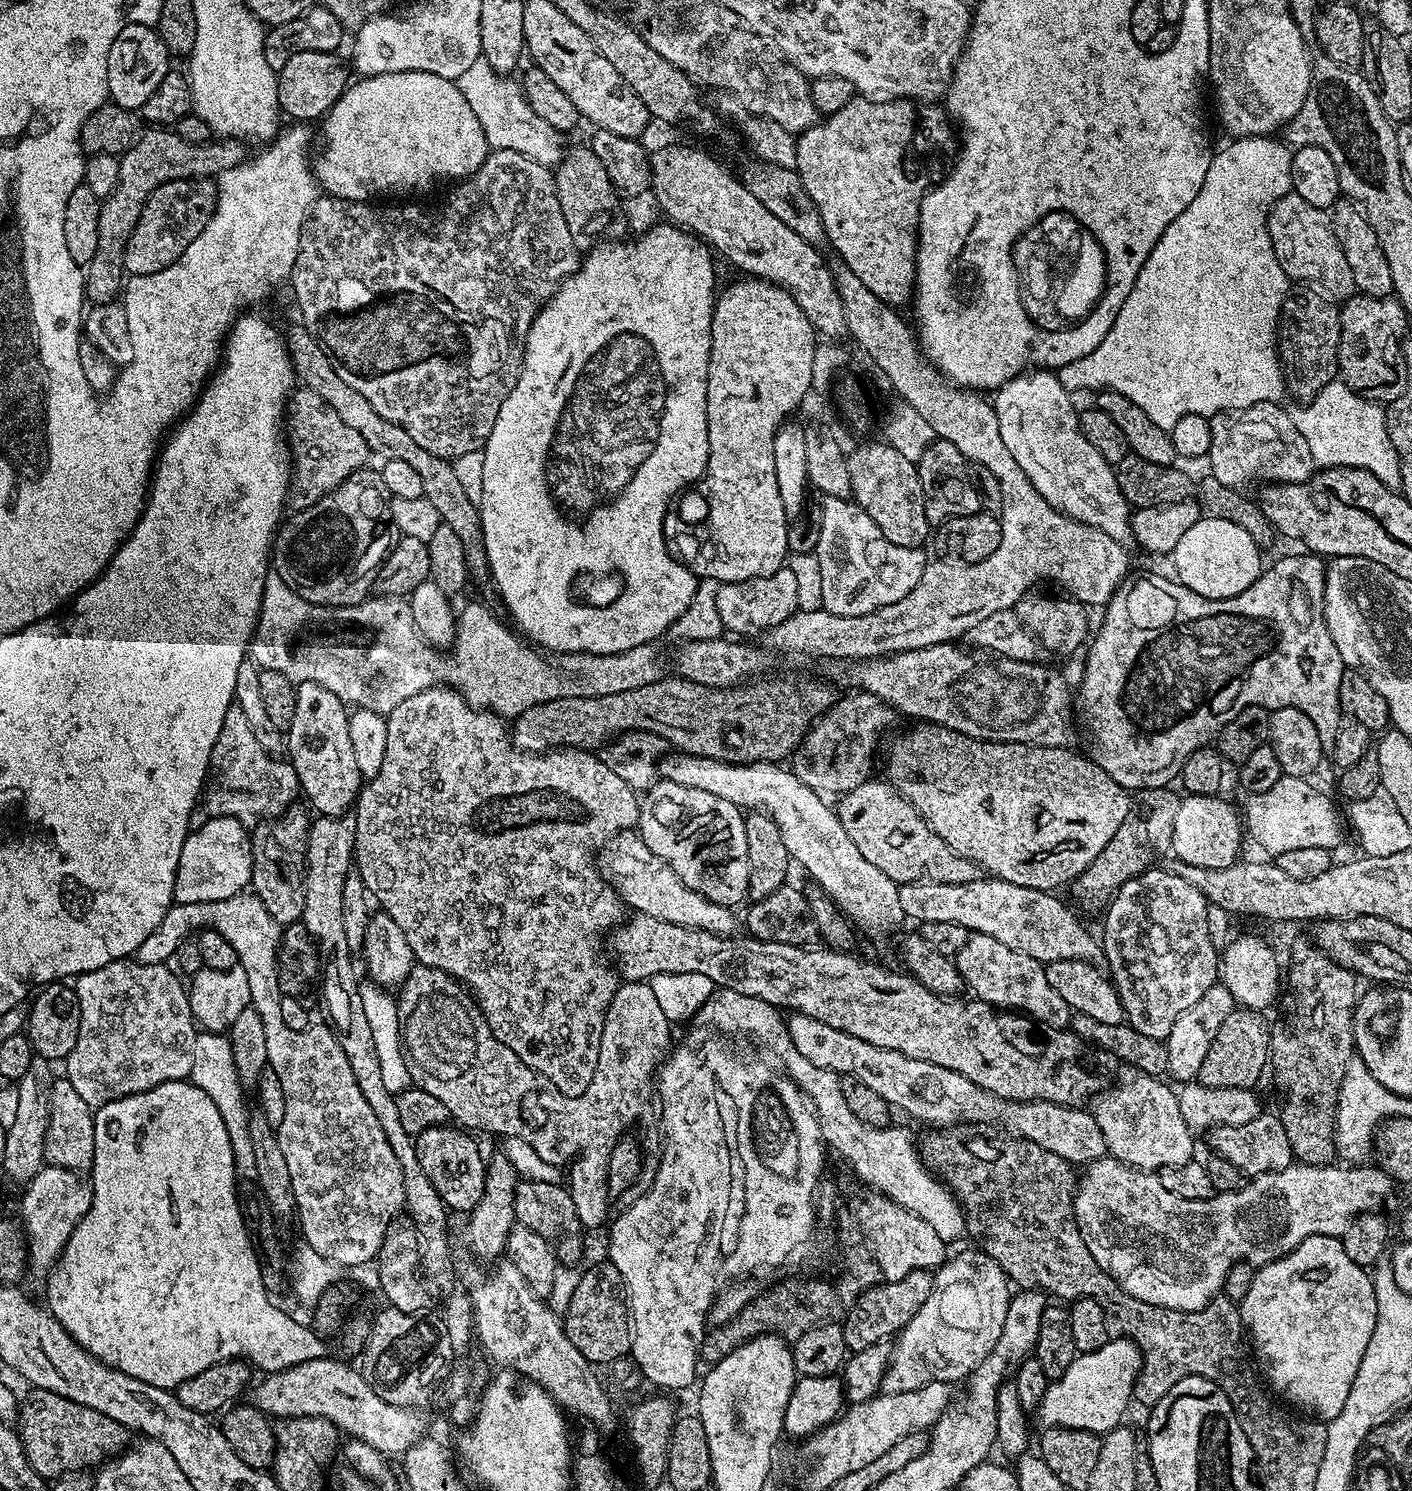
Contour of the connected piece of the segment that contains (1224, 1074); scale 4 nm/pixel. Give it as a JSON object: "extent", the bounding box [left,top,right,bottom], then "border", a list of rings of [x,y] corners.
{"extent":[1198,1007,1270,1089],"border":[[[1239,1007],[1226,1017],[1226,1022],[1218,1026],[1218,1034],[1214,1042],[1210,1042],[1210,1050],[1206,1050],[1206,1058],[1202,1058],[1202,1066],[1198,1073],[1199,1083],[1207,1088],[1250,1088],[1255,1089],[1264,1068],[1270,1064],[1270,1024],[1264,1021],[1259,1011]]]}

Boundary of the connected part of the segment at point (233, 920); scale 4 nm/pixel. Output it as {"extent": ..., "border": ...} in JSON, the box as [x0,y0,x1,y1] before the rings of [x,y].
{"extent":[135,892,405,1270],"border":[[[243,892],[220,901],[173,903],[166,918],[162,918],[162,922],[158,922],[157,928],[148,935],[146,942],[138,946],[135,959],[142,964],[171,961],[176,955],[176,949],[189,937],[186,935],[190,928],[196,928],[195,931],[198,932],[208,928],[222,934],[230,942],[230,946],[234,946],[237,965],[245,971],[246,982],[250,982],[250,1007],[258,1010],[258,1015],[262,1018],[268,1067],[274,1070],[274,1074],[278,1074],[278,1082],[282,1082],[282,1094],[286,1094],[286,1114],[282,1114],[282,1122],[275,1130],[278,1146],[282,1146],[282,1154],[290,1170],[292,1203],[298,1220],[300,1216],[303,1243],[318,1250],[322,1258],[341,1269],[344,1267],[355,1270],[361,1264],[372,1264],[382,1246],[386,1226],[390,1226],[393,1218],[405,1211],[402,1166],[398,1166],[398,1158],[394,1158],[394,1150],[390,1150],[390,1142],[386,1142],[386,1134],[382,1134],[382,1126],[374,1115],[374,1110],[370,1110],[362,1090],[358,1090],[354,1070],[350,1070],[350,1062],[346,1054],[342,1054],[342,1046],[338,1046],[331,1027],[309,1026],[299,1032],[290,1030],[290,1026],[282,1022],[282,993],[277,958],[281,925],[272,919],[260,899],[252,892]]]}

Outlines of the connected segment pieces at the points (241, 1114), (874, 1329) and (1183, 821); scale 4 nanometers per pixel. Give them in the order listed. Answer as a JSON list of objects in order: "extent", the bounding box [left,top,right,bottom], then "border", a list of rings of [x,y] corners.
[{"extent":[190,1031,255,1177],"border":[[[197,1031],[194,1038],[194,1059],[190,1066],[190,1083],[198,1086],[218,1106],[218,1114],[222,1114],[222,1122],[226,1122],[226,1134],[230,1134],[230,1150],[234,1150],[234,1166],[237,1177],[255,1177],[254,1145],[250,1142],[250,1124],[248,1122],[249,1105],[244,1102],[245,1085],[238,1078],[238,1070],[234,1066],[234,1050],[223,1032]]]},{"extent":[842,1271,932,1353],"border":[[[931,1271],[912,1272],[901,1280],[881,1282],[873,1288],[866,1288],[842,1320],[844,1341],[849,1353],[861,1352],[866,1350],[866,1346],[891,1341],[900,1333],[908,1325],[910,1318],[914,1318],[914,1314],[922,1310],[922,1302],[930,1298],[932,1277]]]},{"extent":[1170,794,1242,868],"border":[[[1217,794],[1215,796],[1190,796],[1185,795],[1183,799],[1180,800],[1180,805],[1178,806],[1178,814],[1174,814],[1174,832],[1172,834],[1172,846],[1170,849],[1171,855],[1177,856],[1177,861],[1180,864],[1189,864],[1195,868],[1225,868],[1231,864],[1237,863],[1238,857],[1236,856],[1240,852],[1240,832],[1242,836],[1242,818],[1241,815],[1231,808],[1226,801],[1223,800],[1223,795]]]}]

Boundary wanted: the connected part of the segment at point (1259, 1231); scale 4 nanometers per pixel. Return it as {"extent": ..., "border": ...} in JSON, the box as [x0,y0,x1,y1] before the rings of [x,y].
{"extent":[1072,1158,1394,1312],"border":[[[1105,1158],[1087,1165],[1079,1173],[1072,1205],[1086,1250],[1090,1250],[1094,1262],[1098,1262],[1101,1270],[1127,1296],[1159,1308],[1197,1312],[1221,1295],[1230,1266],[1240,1260],[1253,1266],[1269,1264],[1311,1236],[1343,1237],[1346,1226],[1357,1216],[1383,1209],[1383,1204],[1392,1196],[1394,1181],[1379,1166],[1364,1167],[1368,1166],[1294,1162],[1286,1166],[1286,1170],[1251,1177],[1242,1190],[1217,1192],[1205,1200],[1191,1200],[1165,1190],[1155,1171],[1132,1168],[1121,1160]]]}

